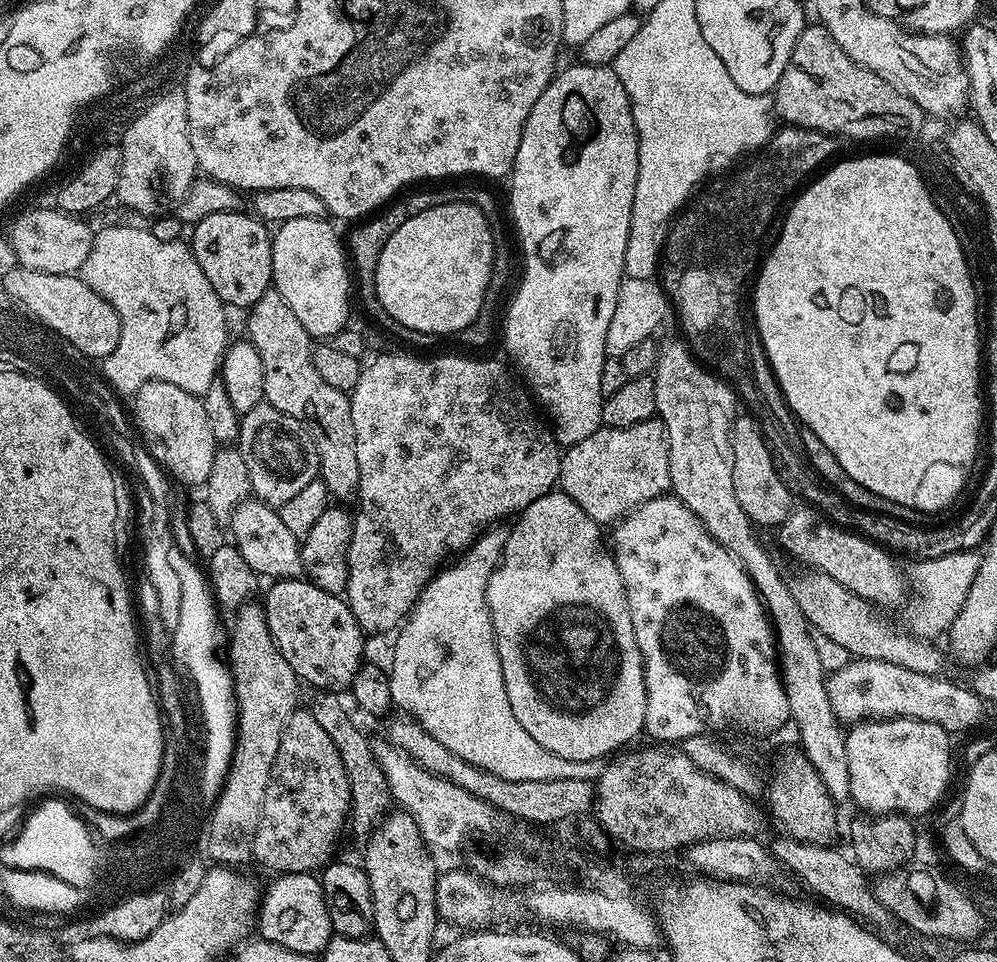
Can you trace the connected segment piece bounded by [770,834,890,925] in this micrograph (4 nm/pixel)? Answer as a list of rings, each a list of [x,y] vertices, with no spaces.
[[[780,834],[780,837],[770,844],[770,851],[775,856],[777,865],[781,869],[789,868],[813,892],[811,895],[819,898],[825,905],[835,906],[869,925],[889,923],[888,911],[878,902],[878,898],[874,898],[869,877],[847,851],[839,852],[837,848],[807,844],[787,834]]]

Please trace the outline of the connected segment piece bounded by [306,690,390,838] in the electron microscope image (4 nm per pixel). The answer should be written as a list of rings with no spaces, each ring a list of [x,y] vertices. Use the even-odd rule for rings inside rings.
[[[312,690],[309,693],[306,711],[321,724],[326,734],[330,734],[330,742],[338,746],[338,756],[342,758],[346,766],[346,774],[350,778],[352,791],[350,828],[353,828],[361,838],[367,837],[372,829],[384,819],[390,808],[390,793],[384,771],[374,758],[369,737],[364,737],[363,730],[352,721],[351,714],[344,709],[343,702],[336,697],[339,695],[332,690]]]

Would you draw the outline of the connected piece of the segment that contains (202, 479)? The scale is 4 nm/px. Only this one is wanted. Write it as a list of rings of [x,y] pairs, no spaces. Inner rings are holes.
[[[146,382],[137,390],[134,403],[136,403],[136,424],[152,440],[157,440],[164,447],[163,467],[173,472],[184,484],[207,485],[210,470],[214,466],[216,449],[218,447],[214,434],[210,434],[210,422],[206,422],[204,401],[199,396],[182,390],[182,386],[174,386],[174,382]]]

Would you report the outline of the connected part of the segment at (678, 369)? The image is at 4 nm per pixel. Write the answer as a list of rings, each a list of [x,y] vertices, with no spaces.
[[[679,337],[670,338],[659,343],[656,364],[652,371],[655,382],[655,406],[657,417],[664,423],[667,430],[668,453],[670,454],[671,493],[677,500],[693,512],[706,526],[706,530],[714,539],[735,558],[745,574],[752,579],[756,593],[764,604],[764,611],[776,633],[776,647],[778,649],[778,663],[782,673],[784,689],[790,706],[790,720],[800,731],[800,744],[803,754],[809,758],[818,777],[822,778],[826,790],[837,802],[847,801],[850,797],[850,766],[846,766],[846,746],[844,745],[845,729],[841,721],[836,719],[834,710],[830,706],[828,681],[818,658],[818,649],[814,646],[813,627],[809,624],[806,614],[798,610],[798,602],[794,602],[794,594],[788,588],[785,573],[776,569],[774,561],[768,557],[768,552],[756,541],[757,529],[747,514],[738,506],[738,498],[734,491],[734,450],[732,440],[732,426],[738,414],[736,409],[737,393],[727,381],[702,365],[694,356],[687,343]]]

